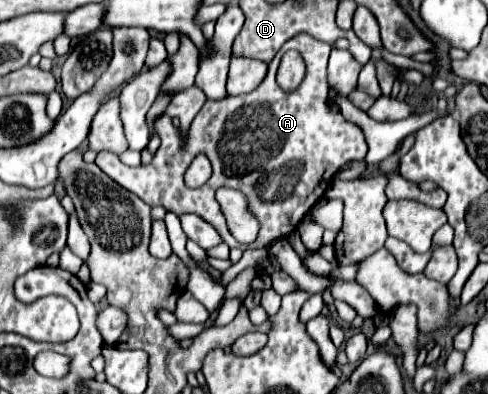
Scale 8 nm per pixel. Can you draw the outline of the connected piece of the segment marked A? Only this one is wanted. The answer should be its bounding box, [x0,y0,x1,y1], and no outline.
[95,33,367,247]

